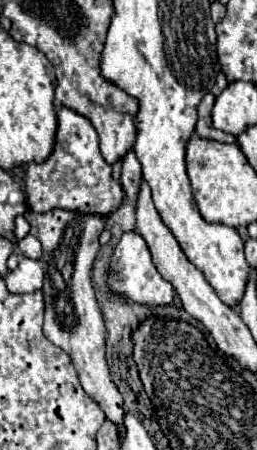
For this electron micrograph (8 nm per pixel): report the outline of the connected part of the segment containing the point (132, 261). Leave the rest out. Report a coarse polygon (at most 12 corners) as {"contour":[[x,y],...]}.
{"contour":[[125,232],[107,286],[149,308],[169,306],[173,286],[155,270],[145,240]]}

